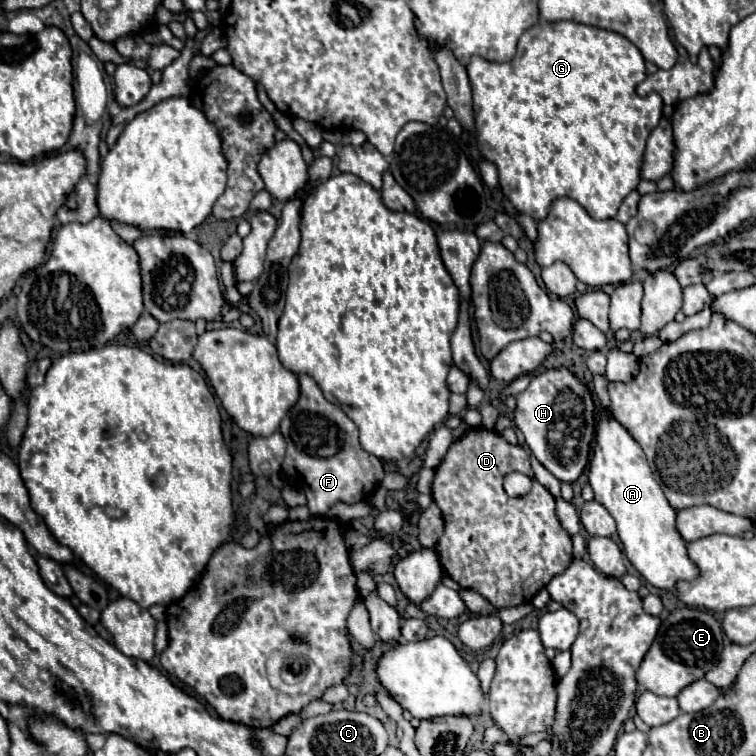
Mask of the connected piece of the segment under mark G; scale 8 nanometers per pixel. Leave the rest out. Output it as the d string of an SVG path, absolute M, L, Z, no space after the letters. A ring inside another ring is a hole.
M540 21L540 25L534 25L530 29L530 35L520 37L520 51L518 55L508 61L508 63L490 63L482 57L472 57L468 65L468 77L472 85L472 95L474 95L474 113L476 113L476 137L478 137L478 149L482 155L496 163L498 173L500 173L500 185L502 193L510 199L510 203L520 211L530 215L536 223L546 219L550 205L558 197L570 197L578 201L590 217L594 219L612 219L616 217L616 211L624 197L634 191L640 183L640 169L642 169L642 155L644 155L644 145L650 135L650 131L658 125L662 117L662 103L658 93L650 93L646 97L636 95L636 85L646 79L646 67L644 67L644 57L638 51L634 43L630 43L624 35L576 21L560 21L560 23L546 23Z

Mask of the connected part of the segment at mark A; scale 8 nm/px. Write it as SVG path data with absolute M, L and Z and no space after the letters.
M600 413L600 423L598 423L596 431L598 431L598 439L594 445L592 459L590 459L588 479L590 479L590 487L594 489L594 499L608 509L608 513L614 517L614 521L618 525L618 537L624 545L626 557L636 567L636 571L656 589L674 591L678 581L694 581L700 575L700 571L698 571L696 563L688 557L688 551L686 551L688 543L678 535L676 509L670 507L664 491L656 483L642 447L630 437L630 433L616 419L608 421L604 417L604 413Z

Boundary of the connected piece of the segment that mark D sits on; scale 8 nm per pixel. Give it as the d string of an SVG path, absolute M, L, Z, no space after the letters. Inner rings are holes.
M472 429L464 439L452 443L446 457L436 467L432 497L442 509L446 521L444 535L436 545L440 565L456 583L478 591L500 609L528 603L550 583L552 577L560 575L572 563L572 539L556 517L554 497L534 479L528 453L522 447L510 445L494 431ZM514 471L532 479L532 489L524 497L508 497L502 487L502 477Z

